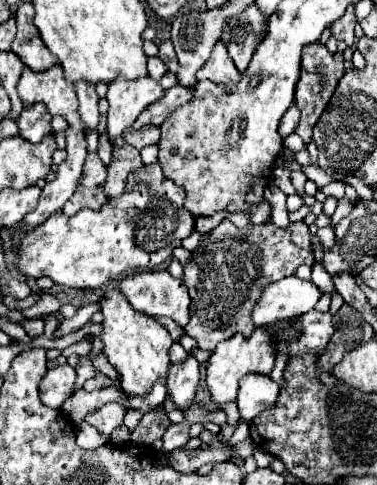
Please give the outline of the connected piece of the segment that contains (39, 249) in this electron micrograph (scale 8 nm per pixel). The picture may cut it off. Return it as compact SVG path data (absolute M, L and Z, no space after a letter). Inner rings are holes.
M141 166L139 170L133 170L127 176L125 192L117 198L109 198L107 204L101 210L81 210L75 216L65 216L63 212L55 212L49 216L41 226L27 230L21 236L21 242L17 244L17 270L23 276L29 278L41 278L47 276L59 286L67 288L103 288L109 280L117 280L121 276L139 272L139 270L153 270L155 266L165 264L171 258L171 252L175 246L181 244L185 236L191 234L195 228L195 218L183 208L185 190L177 186L173 180L165 178L161 184L147 184L147 166ZM171 204L177 210L177 228L171 234Z

